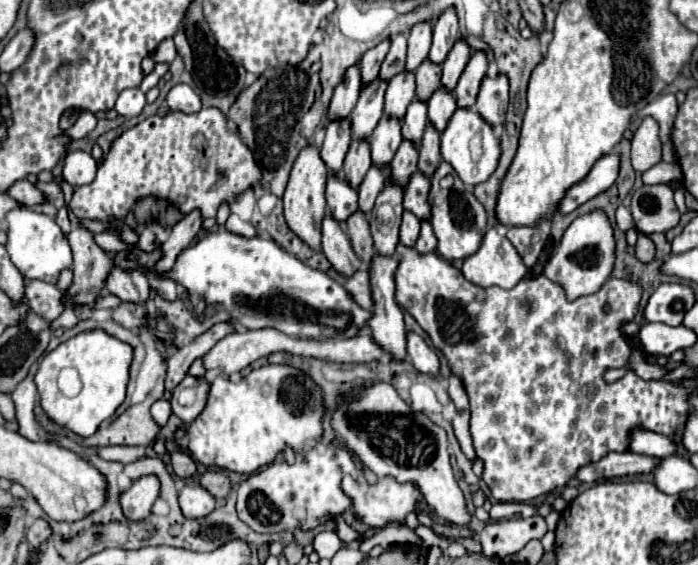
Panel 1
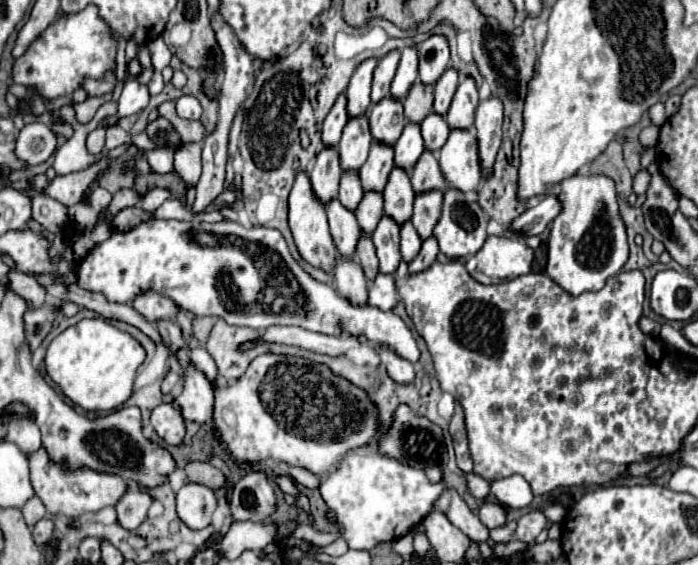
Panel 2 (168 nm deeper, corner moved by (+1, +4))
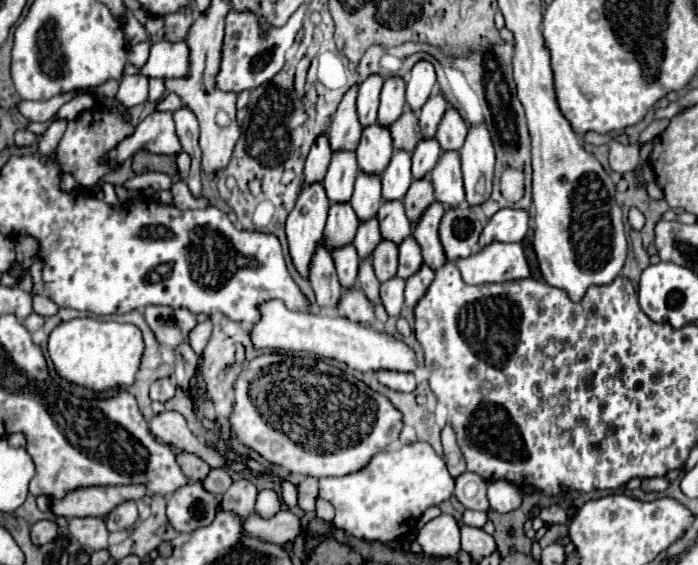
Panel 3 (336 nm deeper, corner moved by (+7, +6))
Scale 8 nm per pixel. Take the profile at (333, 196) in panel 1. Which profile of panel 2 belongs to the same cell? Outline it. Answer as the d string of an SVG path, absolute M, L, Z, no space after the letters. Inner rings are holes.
M333 198L331 202L327 202L327 218L329 218L331 236L333 236L333 242L339 254L353 258L353 252L359 240L359 232L361 232L355 212L347 210L337 198Z

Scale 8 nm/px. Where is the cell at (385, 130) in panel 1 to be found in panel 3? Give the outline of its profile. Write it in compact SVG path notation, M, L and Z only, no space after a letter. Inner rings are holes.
M363 172L357 174L355 192L351 198L351 208L357 212L359 222L371 220L377 216L377 208L381 206L381 180L379 176L367 176Z

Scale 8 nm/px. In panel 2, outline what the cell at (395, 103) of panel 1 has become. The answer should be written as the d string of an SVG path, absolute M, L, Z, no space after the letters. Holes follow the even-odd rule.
M391 94L383 98L383 102L373 104L369 112L369 126L371 126L371 136L375 140L381 140L385 144L395 144L405 126L403 104L395 102Z

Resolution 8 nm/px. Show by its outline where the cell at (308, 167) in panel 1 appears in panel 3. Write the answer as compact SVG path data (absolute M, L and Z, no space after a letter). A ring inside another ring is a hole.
M319 244L309 272L309 282L313 286L317 306L319 308L337 308L337 300L341 298L341 284L337 280L335 264L329 252Z

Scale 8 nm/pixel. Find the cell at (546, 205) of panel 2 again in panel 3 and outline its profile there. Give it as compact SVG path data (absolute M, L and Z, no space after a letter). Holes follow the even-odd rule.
M503 208L491 216L481 232L479 246L491 242L521 242L529 230L529 214L515 208Z

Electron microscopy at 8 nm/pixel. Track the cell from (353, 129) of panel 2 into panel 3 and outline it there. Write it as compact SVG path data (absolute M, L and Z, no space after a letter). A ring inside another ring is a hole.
M335 152L329 164L329 170L323 180L323 188L327 194L329 204L349 202L353 194L353 182L359 172L355 152Z

